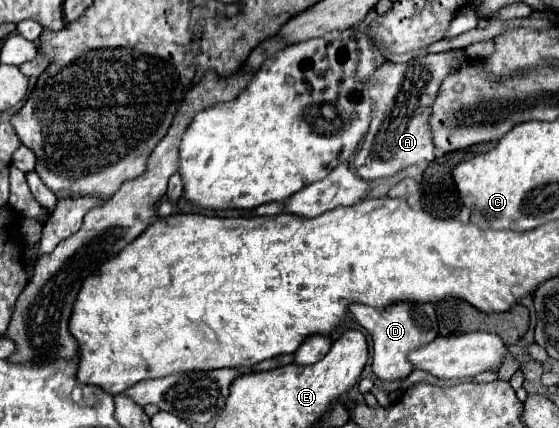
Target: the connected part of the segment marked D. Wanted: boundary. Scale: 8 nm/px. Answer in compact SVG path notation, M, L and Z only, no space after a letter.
M353 303L349 307L357 323L367 329L367 333L373 339L373 373L381 381L401 381L405 379L411 371L413 365L409 361L409 353L431 343L437 337L437 317L431 305L415 305L415 303L397 303L391 305L383 311L367 307L367 305L357 305Z

